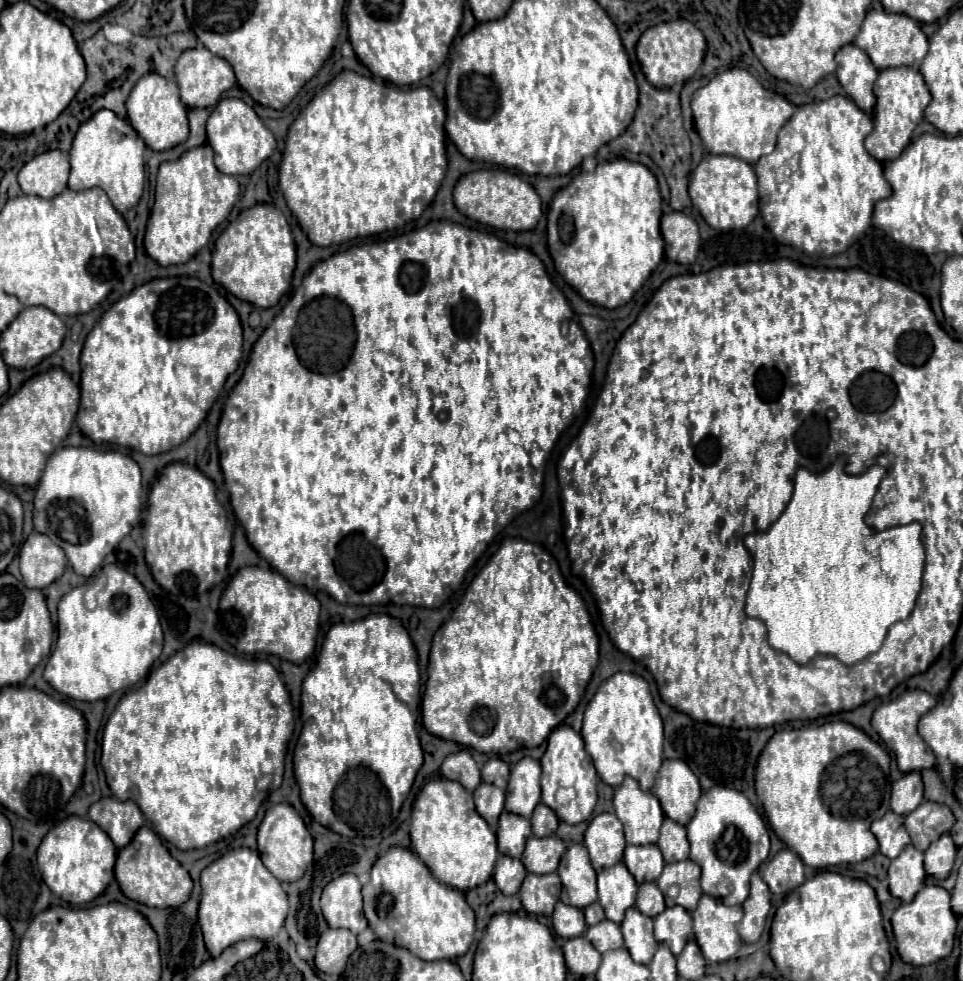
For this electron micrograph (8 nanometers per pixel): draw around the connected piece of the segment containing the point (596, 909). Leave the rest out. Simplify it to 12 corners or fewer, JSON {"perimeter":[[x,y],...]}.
{"perimeter":[[599,902],[583,910],[587,926],[605,920],[605,912]]}

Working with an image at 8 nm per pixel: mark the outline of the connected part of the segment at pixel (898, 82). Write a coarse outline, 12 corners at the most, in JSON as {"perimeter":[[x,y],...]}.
{"perimeter":[[919,70],[879,72],[865,148],[889,162],[909,144],[931,94]]}

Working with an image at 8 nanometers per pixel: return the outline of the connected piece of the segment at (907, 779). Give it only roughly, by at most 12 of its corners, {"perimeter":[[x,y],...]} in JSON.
{"perimeter":[[909,772],[891,788],[891,810],[907,816],[923,800],[919,772]]}

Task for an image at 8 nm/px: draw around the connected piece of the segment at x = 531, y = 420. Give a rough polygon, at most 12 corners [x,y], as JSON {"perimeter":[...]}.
{"perimeter":[[449,220],[313,266],[217,446],[249,544],[439,608],[593,367]]}

